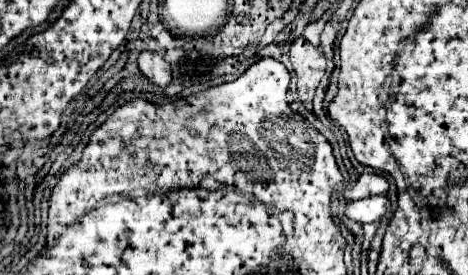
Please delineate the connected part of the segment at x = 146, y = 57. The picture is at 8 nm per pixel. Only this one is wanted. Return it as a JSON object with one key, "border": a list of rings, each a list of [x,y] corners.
{"border":[[[141,51],[141,55],[137,57],[137,65],[141,69],[141,73],[155,85],[165,87],[171,81],[171,69],[169,63],[151,51]]]}

